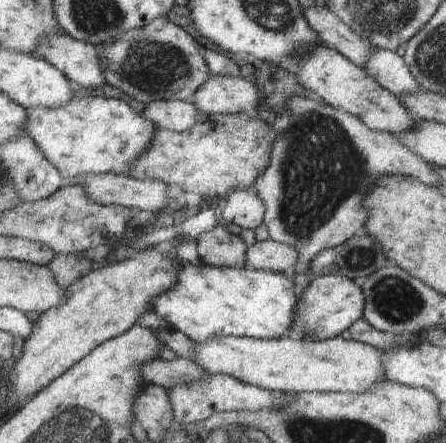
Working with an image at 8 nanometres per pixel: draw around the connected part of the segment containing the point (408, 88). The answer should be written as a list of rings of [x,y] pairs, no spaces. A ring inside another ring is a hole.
[[[380,49],[370,54],[370,62],[362,64],[368,76],[372,76],[376,82],[380,82],[384,88],[394,95],[416,94],[422,88],[412,77],[406,66],[406,60],[398,56],[394,51]]]

